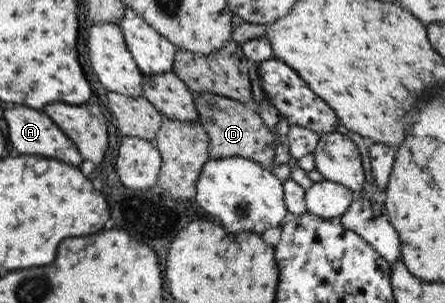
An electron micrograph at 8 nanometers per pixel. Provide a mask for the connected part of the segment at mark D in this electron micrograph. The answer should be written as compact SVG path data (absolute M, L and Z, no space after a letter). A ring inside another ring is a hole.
M192 93L194 110L197 112L196 121L208 137L207 153L210 159L239 156L254 161L264 168L272 166L276 137L261 121L252 105L239 103L216 93Z

